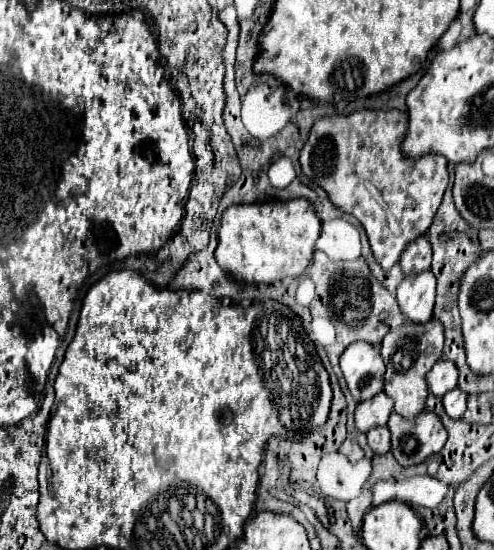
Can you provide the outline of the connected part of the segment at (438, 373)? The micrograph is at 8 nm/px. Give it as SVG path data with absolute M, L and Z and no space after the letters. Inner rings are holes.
M440 359L426 375L426 381L428 381L428 391L442 397L444 393L448 393L450 389L454 389L458 385L458 369L452 361Z

